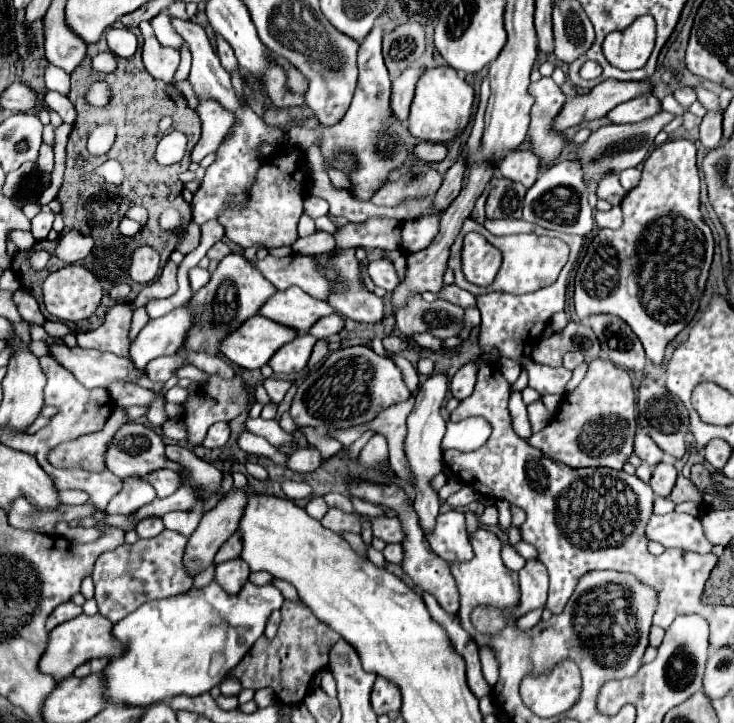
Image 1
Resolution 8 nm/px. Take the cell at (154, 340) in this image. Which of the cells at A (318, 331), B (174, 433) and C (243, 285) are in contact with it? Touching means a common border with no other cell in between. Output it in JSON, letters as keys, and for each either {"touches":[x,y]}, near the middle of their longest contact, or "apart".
{"A":"apart","B":"apart","C":{"touches":[190,327]}}

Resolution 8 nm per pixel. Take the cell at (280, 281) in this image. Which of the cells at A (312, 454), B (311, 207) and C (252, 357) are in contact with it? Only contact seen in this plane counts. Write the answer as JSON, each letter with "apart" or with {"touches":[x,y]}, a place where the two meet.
{"A":"apart","B":"apart","C":"apart"}

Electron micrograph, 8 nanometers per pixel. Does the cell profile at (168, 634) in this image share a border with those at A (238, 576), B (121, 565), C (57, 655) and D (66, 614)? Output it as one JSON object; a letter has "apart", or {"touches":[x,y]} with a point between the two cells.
{"A":{"touches":[227,591]},"B":{"touches":[151,601]},"C":{"touches":[114,636]},"D":"apart"}

